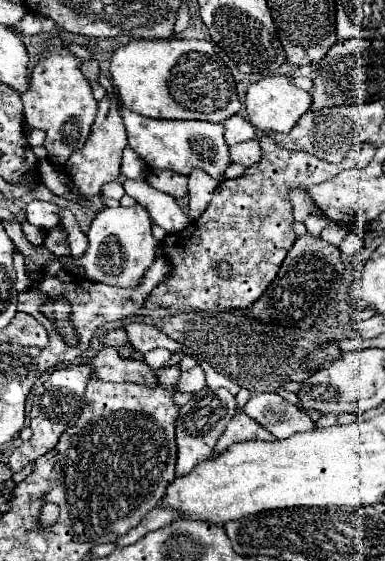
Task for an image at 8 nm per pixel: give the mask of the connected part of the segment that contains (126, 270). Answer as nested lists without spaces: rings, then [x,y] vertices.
[[[108,207],[98,213],[88,231],[88,249],[82,257],[62,257],[62,267],[80,267],[84,277],[114,287],[138,287],[144,273],[158,259],[158,241],[152,237],[152,221],[142,207]]]

